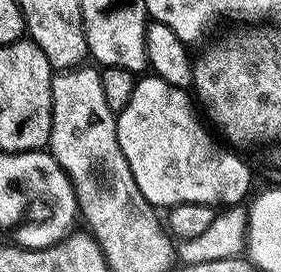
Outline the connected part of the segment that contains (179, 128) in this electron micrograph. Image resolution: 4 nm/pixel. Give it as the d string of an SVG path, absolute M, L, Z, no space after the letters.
M157 77L146 78L137 80L132 99L118 115L118 140L124 149L124 157L128 157L128 165L136 177L136 185L140 185L140 193L144 193L150 206L155 209L169 209L181 203L245 204L252 195L250 186L254 183L254 175L250 172L249 165L238 156L241 154L227 149L213 134L210 136L206 132L207 124L200 118L195 100L183 88L168 85L168 81Z

